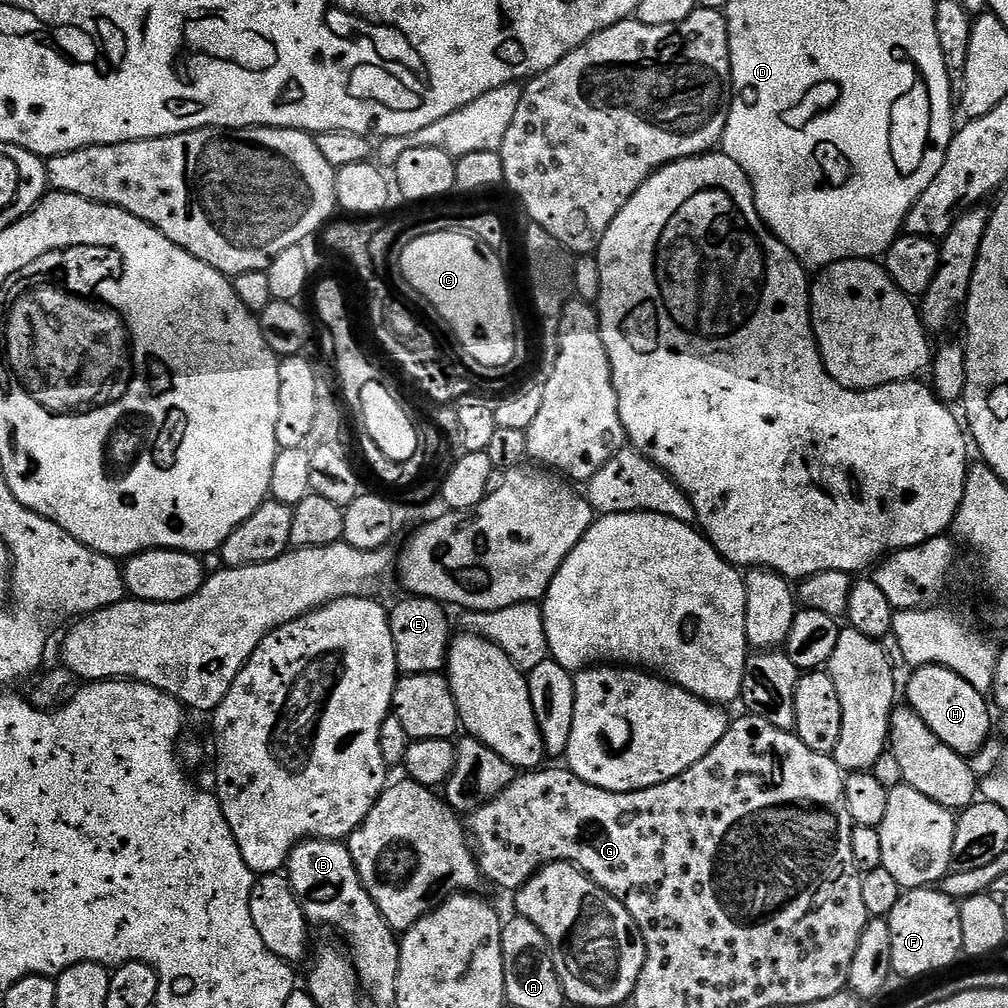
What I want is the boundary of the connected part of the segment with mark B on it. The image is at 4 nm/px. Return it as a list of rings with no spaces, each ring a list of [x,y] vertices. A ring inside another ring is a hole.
[[[305,840],[297,844],[288,856],[286,875],[305,921],[312,923],[313,920],[316,924],[337,928],[348,939],[348,948],[352,951],[350,963],[363,991],[367,995],[369,992],[380,1004],[387,1000],[389,1003],[396,990],[400,940],[397,933],[388,927],[384,915],[365,890],[347,843],[338,840]]]

